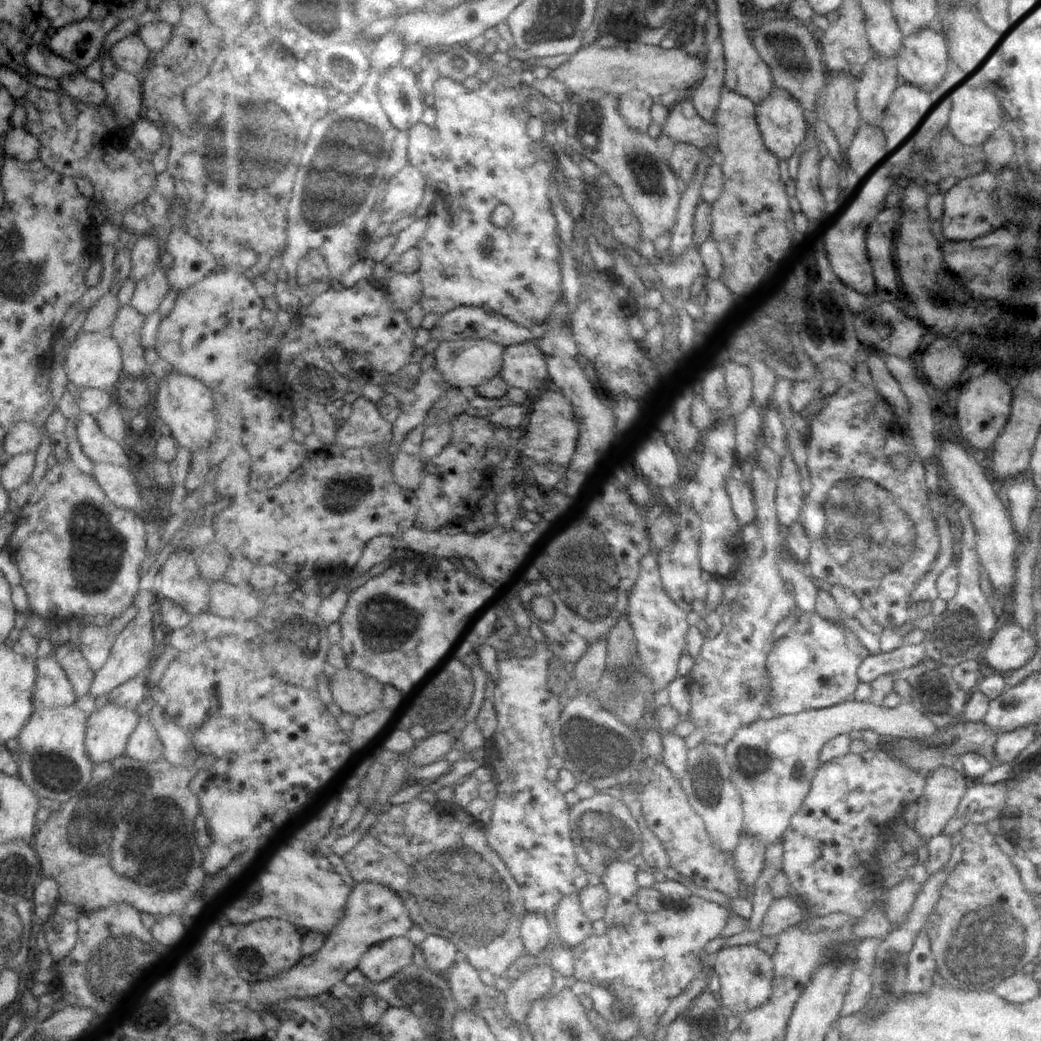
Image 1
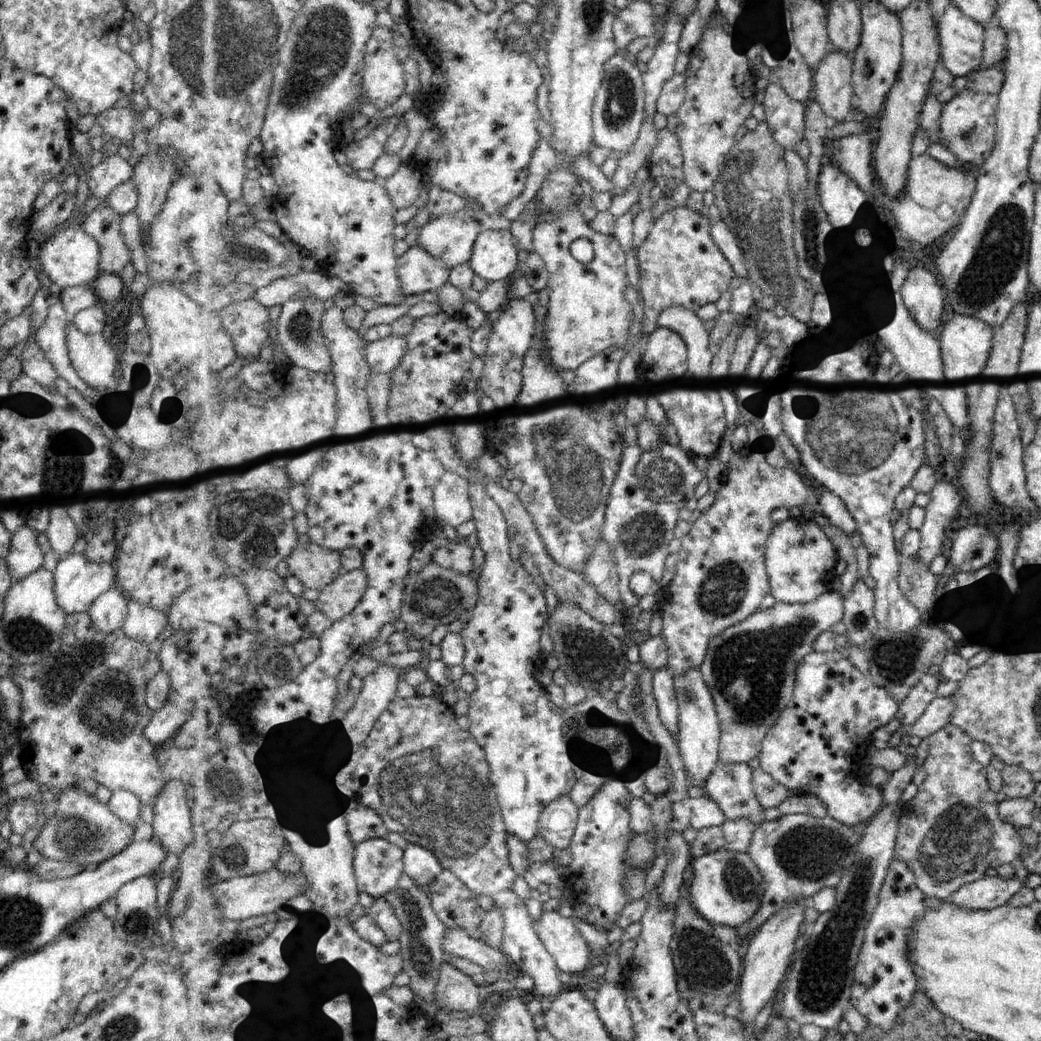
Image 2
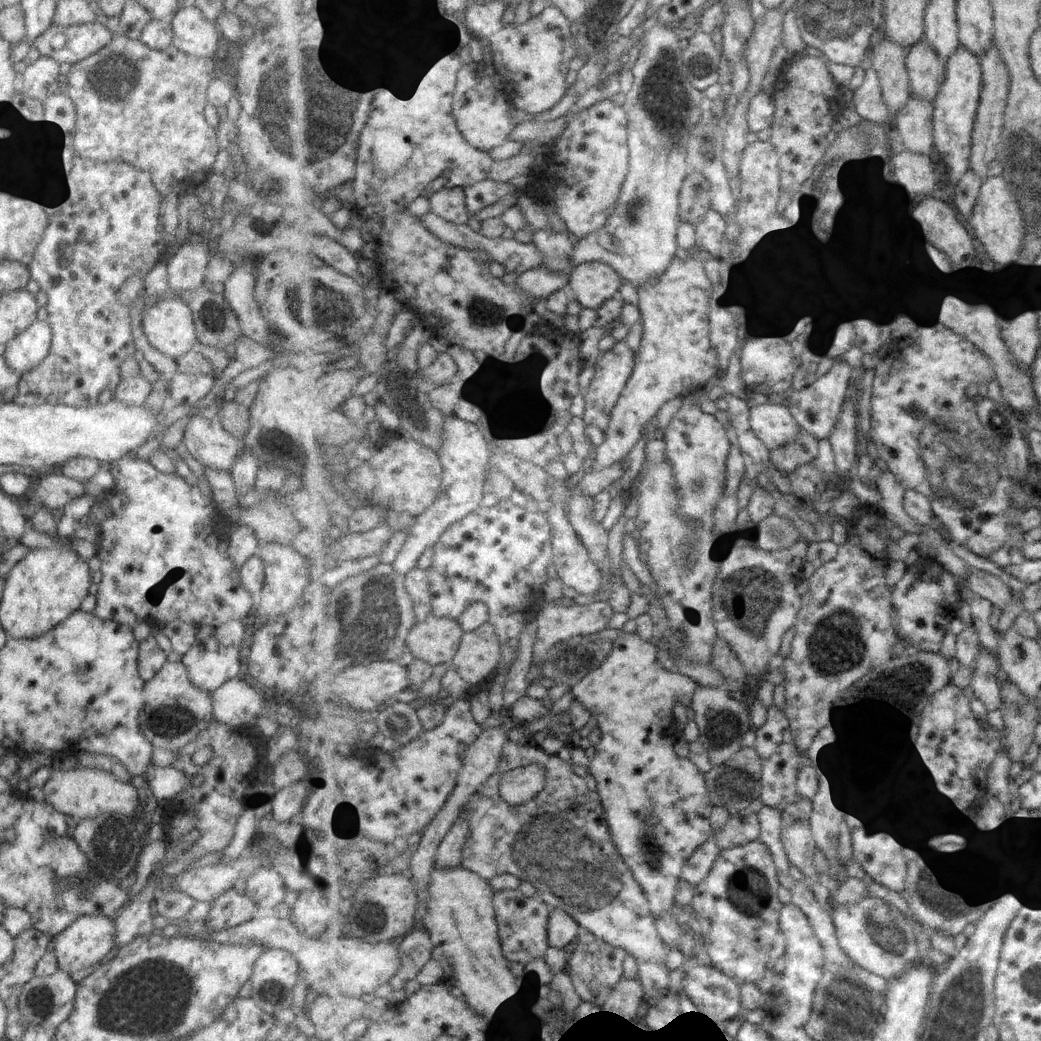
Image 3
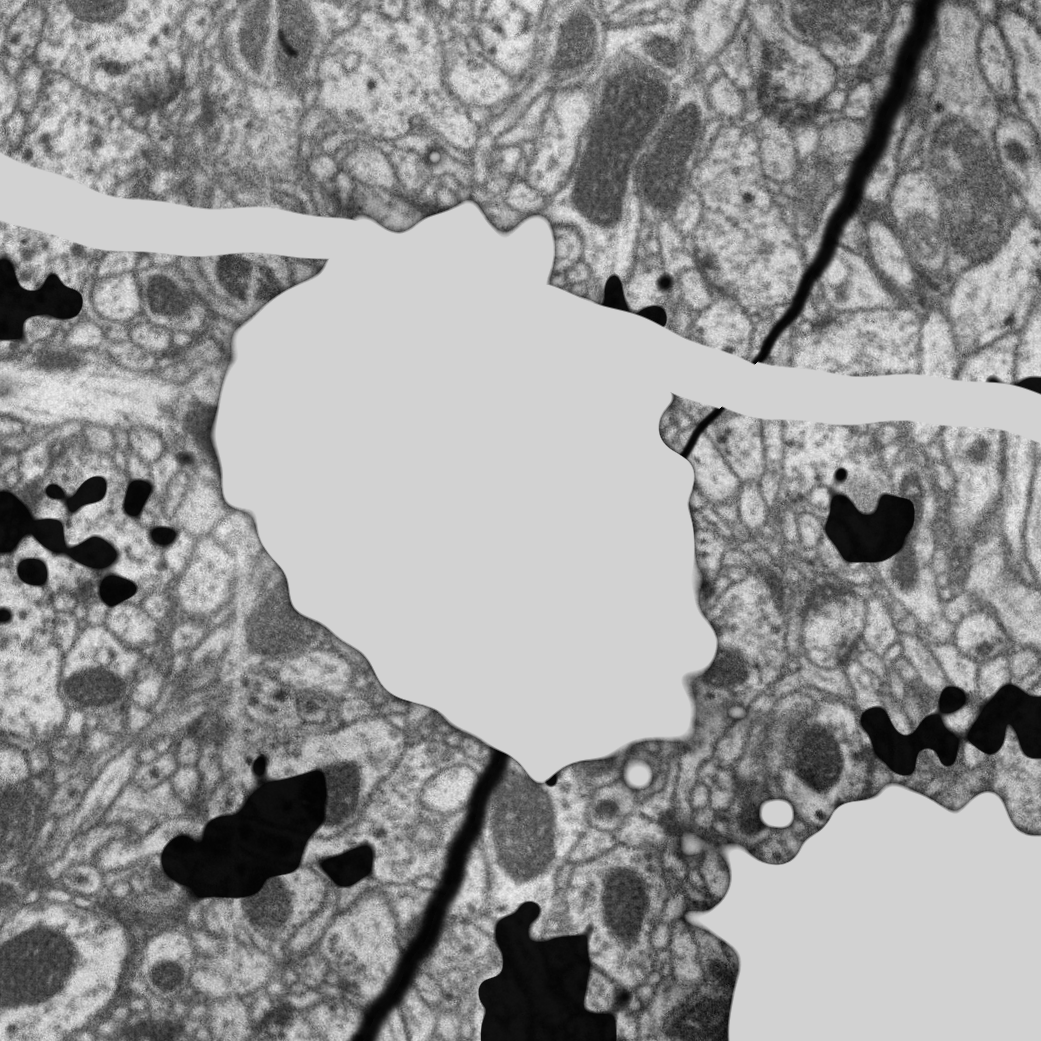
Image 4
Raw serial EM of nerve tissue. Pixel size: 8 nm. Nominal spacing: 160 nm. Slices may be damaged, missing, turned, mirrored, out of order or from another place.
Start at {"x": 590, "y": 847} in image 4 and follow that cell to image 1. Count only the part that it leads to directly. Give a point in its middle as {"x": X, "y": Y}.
{"x": 572, "y": 924}

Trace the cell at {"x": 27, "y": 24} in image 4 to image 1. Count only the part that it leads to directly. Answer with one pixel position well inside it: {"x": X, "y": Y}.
{"x": 19, "y": 144}

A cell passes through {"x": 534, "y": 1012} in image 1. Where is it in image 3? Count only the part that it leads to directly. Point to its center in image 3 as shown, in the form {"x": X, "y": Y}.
{"x": 719, "y": 998}

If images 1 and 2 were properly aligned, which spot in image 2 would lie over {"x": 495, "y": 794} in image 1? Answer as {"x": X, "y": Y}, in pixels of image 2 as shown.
{"x": 477, "y": 694}

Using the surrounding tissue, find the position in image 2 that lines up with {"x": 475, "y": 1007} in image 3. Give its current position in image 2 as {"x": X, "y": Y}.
{"x": 335, "y": 947}

